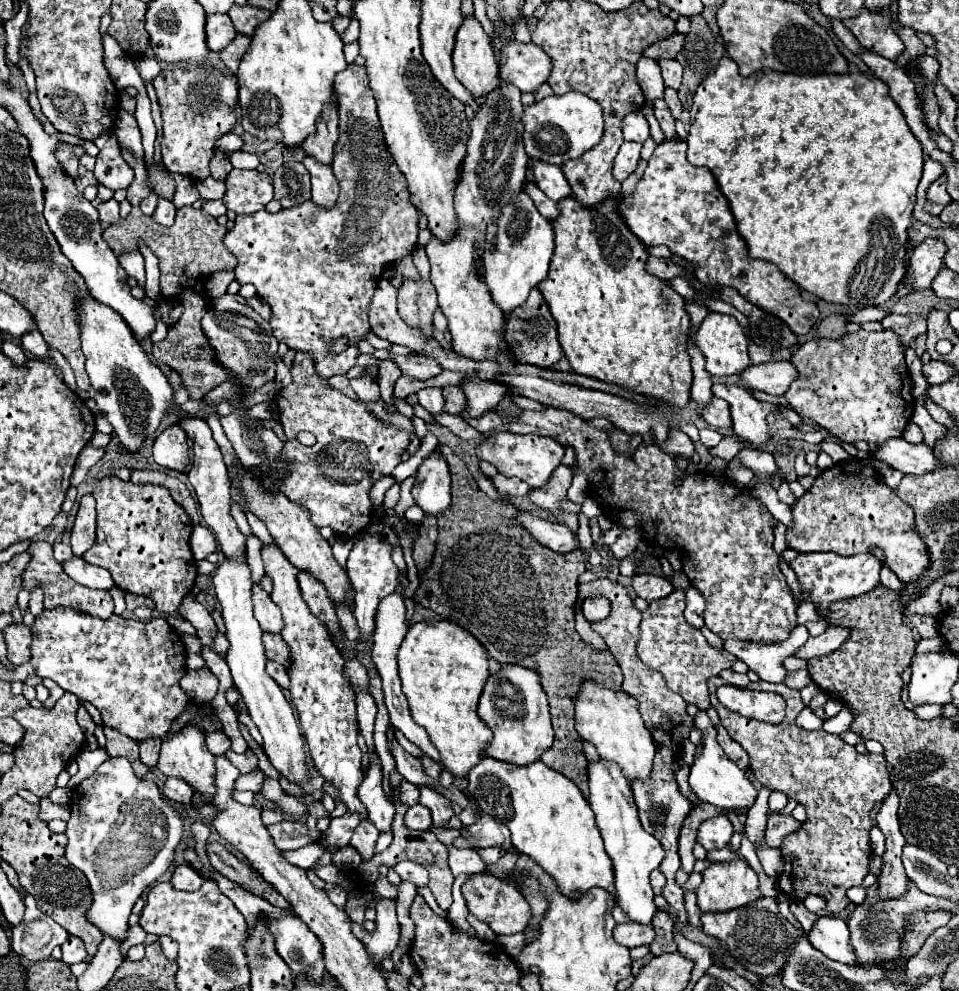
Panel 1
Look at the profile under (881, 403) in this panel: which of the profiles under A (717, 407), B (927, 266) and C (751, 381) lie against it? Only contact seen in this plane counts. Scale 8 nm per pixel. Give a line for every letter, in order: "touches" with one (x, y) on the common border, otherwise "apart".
A: apart
B: apart
C: touches (795, 379)

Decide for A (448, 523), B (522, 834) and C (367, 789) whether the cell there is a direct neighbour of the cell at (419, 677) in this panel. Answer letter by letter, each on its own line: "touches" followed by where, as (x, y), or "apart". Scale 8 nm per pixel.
A: touches (468, 631)
B: touches (475, 765)
C: apart

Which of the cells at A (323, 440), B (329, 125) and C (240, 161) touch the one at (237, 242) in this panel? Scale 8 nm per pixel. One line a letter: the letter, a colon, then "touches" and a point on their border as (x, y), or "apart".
A: touches (315, 362)
B: touches (337, 125)
C: apart

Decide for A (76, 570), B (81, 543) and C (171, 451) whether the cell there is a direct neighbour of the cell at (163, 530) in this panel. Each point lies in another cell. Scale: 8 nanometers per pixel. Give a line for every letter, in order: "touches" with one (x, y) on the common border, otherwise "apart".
A: touches (100, 567)
B: touches (95, 525)
C: apart

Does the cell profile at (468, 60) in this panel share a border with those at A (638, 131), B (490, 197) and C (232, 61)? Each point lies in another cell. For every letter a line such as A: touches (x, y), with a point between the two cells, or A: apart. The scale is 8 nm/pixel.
A: apart
B: touches (493, 89)
C: apart

